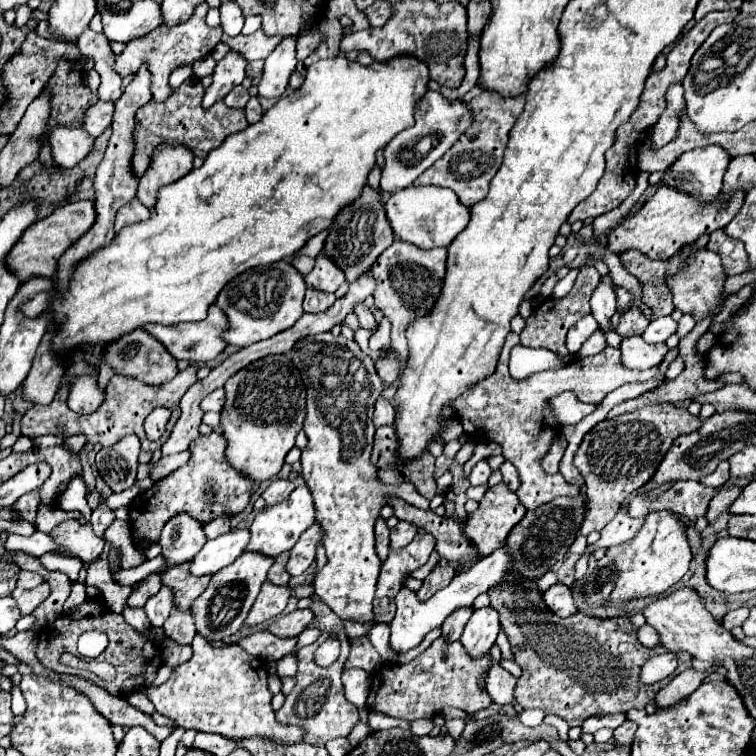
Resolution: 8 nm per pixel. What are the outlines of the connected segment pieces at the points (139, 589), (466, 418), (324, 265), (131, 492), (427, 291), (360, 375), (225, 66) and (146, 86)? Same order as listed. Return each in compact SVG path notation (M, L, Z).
M150 574L146 580L142 580L140 584L134 586L134 590L132 590L130 598L128 598L128 606L132 606L132 608L142 608L144 602L146 602L152 594L156 594L156 590L160 590L160 586L162 586L160 576L158 576L158 574Z
M510 332L508 340L504 344L504 350L500 354L496 372L482 382L478 382L474 388L466 390L460 398L452 402L452 408L458 410L458 416L462 418L464 432L476 440L494 440L502 446L504 458L510 460L520 474L522 486L518 488L516 496L520 498L520 504L524 508L536 508L546 502L552 502L558 496L574 496L580 494L580 490L568 482L564 482L562 474L546 474L540 460L550 450L550 444L554 436L560 434L558 420L554 412L550 410L550 400L566 390L572 390L580 402L602 402L606 394L620 388L628 382L646 382L658 374L658 368L650 370L630 370L620 362L620 350L606 346L600 354L588 356L588 358L576 358L576 362L570 362L570 366L560 368L558 372L538 372L528 380L516 382L508 374L508 358L510 350L520 342L518 334Z
M318 256L314 270L304 276L304 282L306 286L312 286L316 290L336 292L344 282L344 272L328 256Z
M136 483L129 489L125 490L124 492L115 494L113 493L111 496L106 498L106 505L112 509L115 510L121 506L128 507L128 504L140 494L140 490L138 490L138 486Z
M394 240L394 244L388 250L384 250L370 268L372 276L376 278L374 306L392 324L390 340L392 340L392 348L402 358L402 366L406 366L406 354L408 354L404 330L412 318L424 316L432 308L434 300L438 298L438 294L442 290L442 280L444 280L444 272L446 272L444 264L446 264L446 248L418 250L416 246L412 246L408 242Z
M324 332L300 340L292 350L292 362L300 370L304 378L304 386L308 390L308 414L304 422L308 446L300 458L302 478L314 498L316 524L324 530L322 544L328 556L326 566L320 568L314 578L314 594L320 596L320 600L342 620L372 624L374 622L372 600L374 600L378 572L382 566L380 558L374 552L374 524L376 518L380 516L384 500L388 496L404 498L408 504L422 510L428 510L430 502L424 496L420 496L410 482L404 482L400 486L382 484L376 478L376 468L370 464L370 452L372 452L374 430L376 430L372 424L372 412L374 412L376 398L384 390L380 376L376 376L372 358L366 356L356 344L346 344L346 338L342 336L334 338L330 332Z
M236 52L226 54L226 56L216 64L216 70L214 70L214 74L212 74L212 84L208 86L208 90L206 90L204 98L202 98L202 106L208 110L208 108L210 108L212 104L216 104L218 100L226 98L226 94L228 94L234 86L242 84L244 76L246 76L244 68L246 68L246 60L244 60L240 54L236 54Z
M140 68L138 74L132 78L130 86L122 92L122 96L116 100L116 110L114 110L114 122L112 122L112 136L110 136L110 144L106 148L106 154L96 170L96 178L94 178L94 206L96 206L96 222L92 224L92 228L88 230L88 234L84 234L80 240L76 240L60 258L58 258L58 286L68 286L68 280L76 268L76 264L86 258L88 254L96 252L102 246L108 246L114 238L114 216L118 212L120 206L124 206L126 202L130 202L136 196L136 186L138 186L138 178L132 174L132 150L134 150L134 116L136 110L142 108L148 100L152 100L150 94L150 72L146 68Z

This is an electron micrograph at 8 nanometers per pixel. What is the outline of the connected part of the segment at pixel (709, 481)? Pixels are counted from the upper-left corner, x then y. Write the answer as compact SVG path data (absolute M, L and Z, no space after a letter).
M724 460L724 462L720 462L720 466L718 466L712 474L700 478L700 484L704 484L704 486L712 486L712 488L718 488L718 486L722 486L728 478L730 478L730 472L728 472L728 460Z

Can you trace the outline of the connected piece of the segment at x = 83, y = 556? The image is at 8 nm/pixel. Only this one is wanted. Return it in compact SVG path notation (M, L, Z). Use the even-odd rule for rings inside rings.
M76 520L62 522L50 532L50 536L54 538L56 544L76 554L84 564L94 562L104 550L104 540L92 532L92 526L80 524Z

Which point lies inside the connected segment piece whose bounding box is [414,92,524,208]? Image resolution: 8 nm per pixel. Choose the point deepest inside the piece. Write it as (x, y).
(467, 168)

